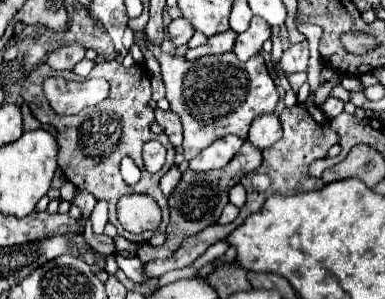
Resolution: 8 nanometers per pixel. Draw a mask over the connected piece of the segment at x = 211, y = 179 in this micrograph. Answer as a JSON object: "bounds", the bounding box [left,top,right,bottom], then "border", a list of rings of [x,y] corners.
{"bounds":[137,140,261,262],"border":[[[245,140],[245,144],[241,146],[239,154],[233,156],[233,160],[225,168],[221,168],[221,170],[213,170],[213,172],[193,172],[193,170],[187,168],[183,172],[183,178],[181,178],[177,190],[169,198],[171,222],[167,226],[167,234],[169,234],[167,242],[163,246],[157,246],[157,248],[153,248],[149,244],[143,244],[139,248],[139,252],[137,252],[139,260],[141,262],[151,262],[151,260],[157,260],[157,258],[169,258],[181,246],[183,238],[187,238],[191,234],[197,234],[203,228],[215,224],[219,220],[219,216],[221,216],[223,206],[229,202],[227,200],[229,188],[233,188],[247,170],[253,172],[257,166],[261,166],[261,150],[259,148],[253,148],[253,144],[249,144],[249,140]]]}

